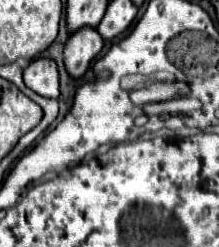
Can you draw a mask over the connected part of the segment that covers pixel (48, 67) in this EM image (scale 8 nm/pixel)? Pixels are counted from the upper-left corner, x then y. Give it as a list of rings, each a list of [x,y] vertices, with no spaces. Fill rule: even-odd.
[[[35,58],[23,70],[25,84],[45,96],[45,98],[59,98],[59,74],[57,64],[51,58]]]

